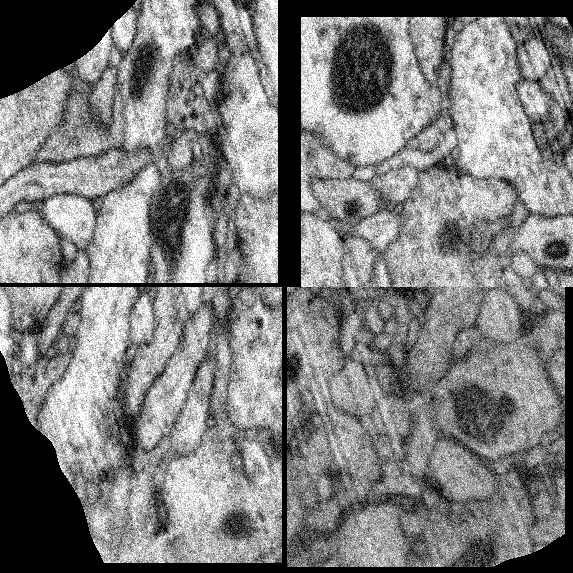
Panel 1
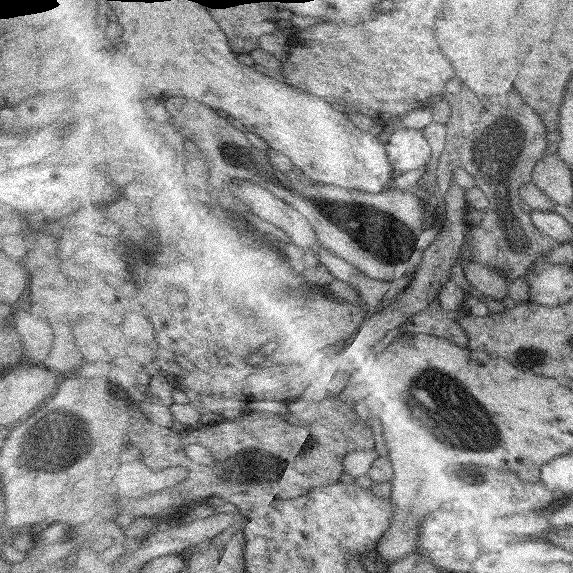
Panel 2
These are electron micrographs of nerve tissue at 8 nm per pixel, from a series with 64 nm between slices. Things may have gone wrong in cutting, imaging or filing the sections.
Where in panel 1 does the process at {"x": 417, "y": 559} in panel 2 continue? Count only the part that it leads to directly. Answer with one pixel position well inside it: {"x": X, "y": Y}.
{"x": 534, "y": 57}

